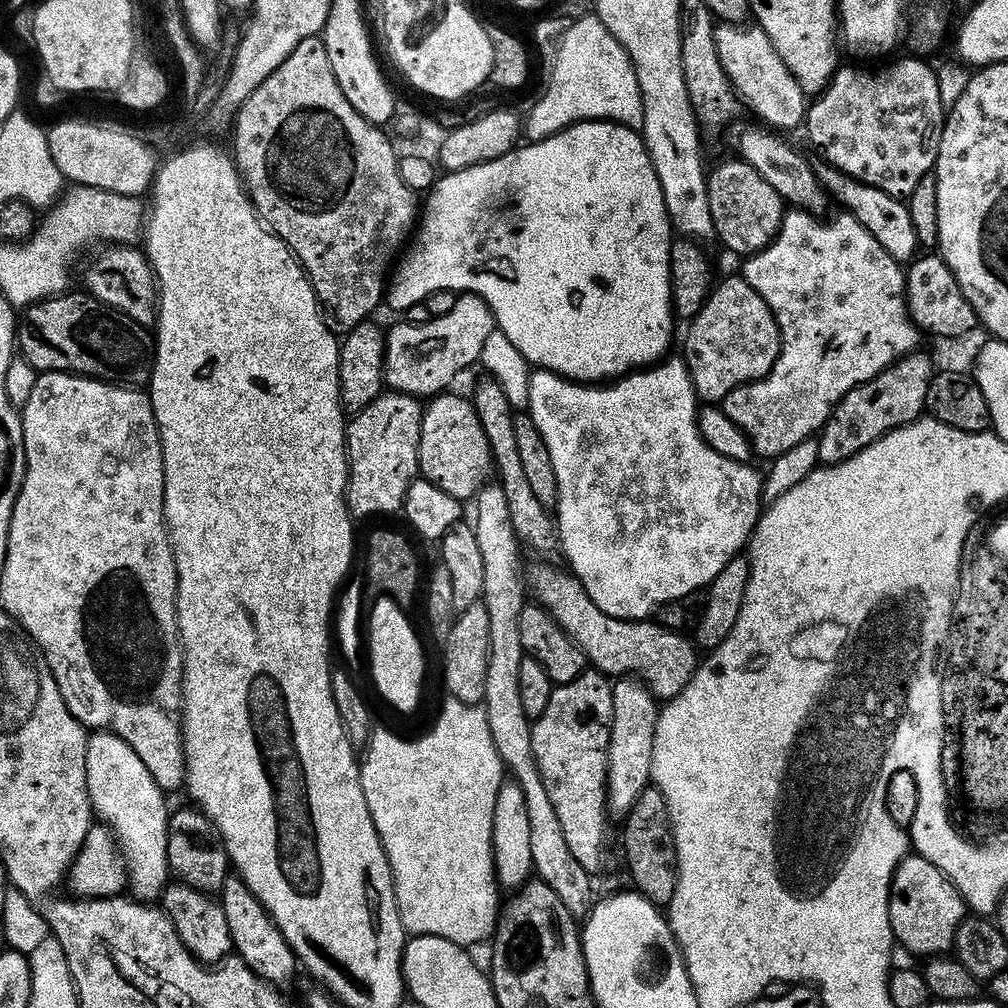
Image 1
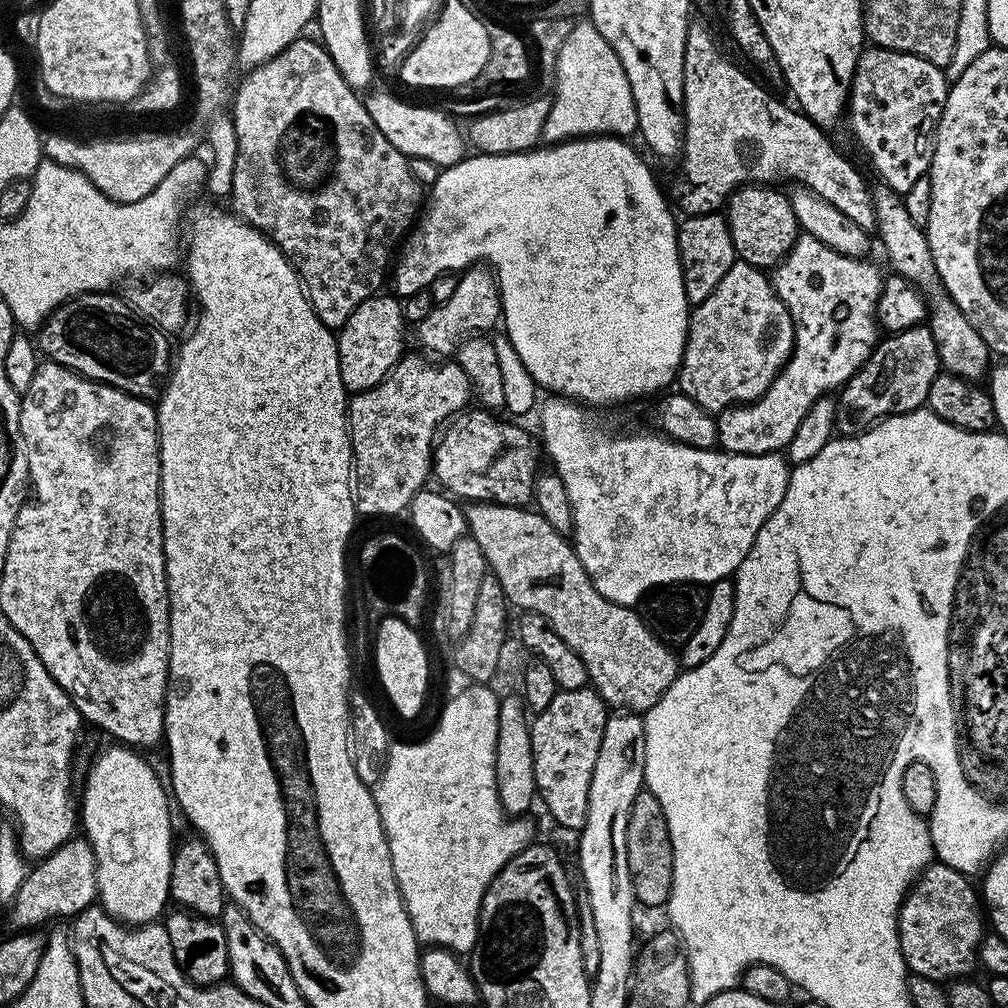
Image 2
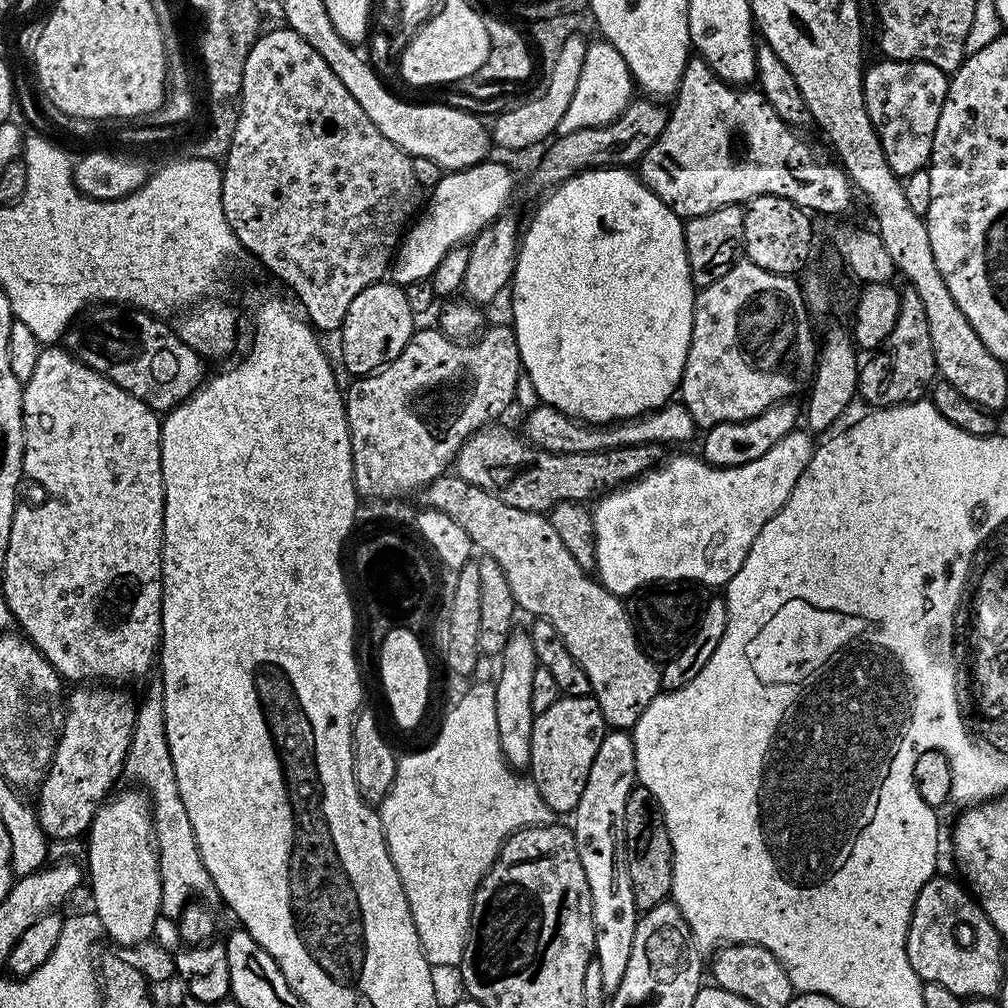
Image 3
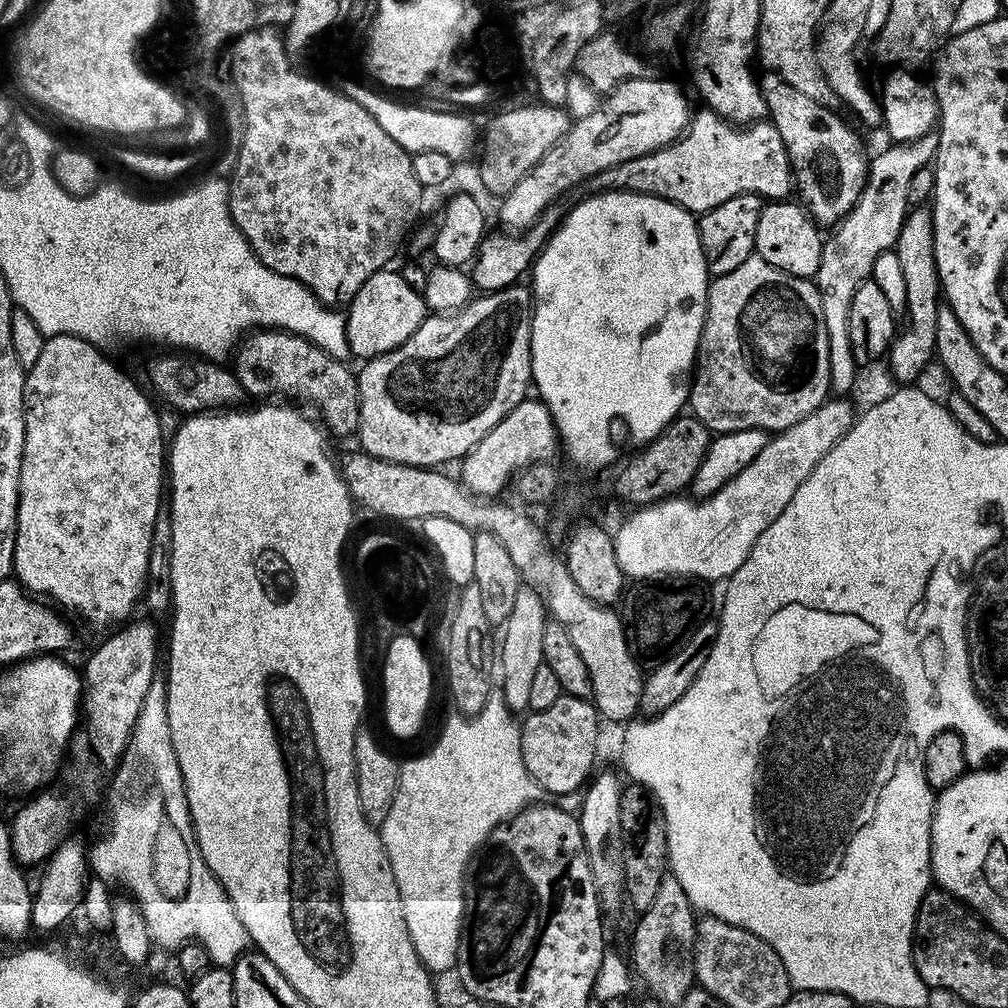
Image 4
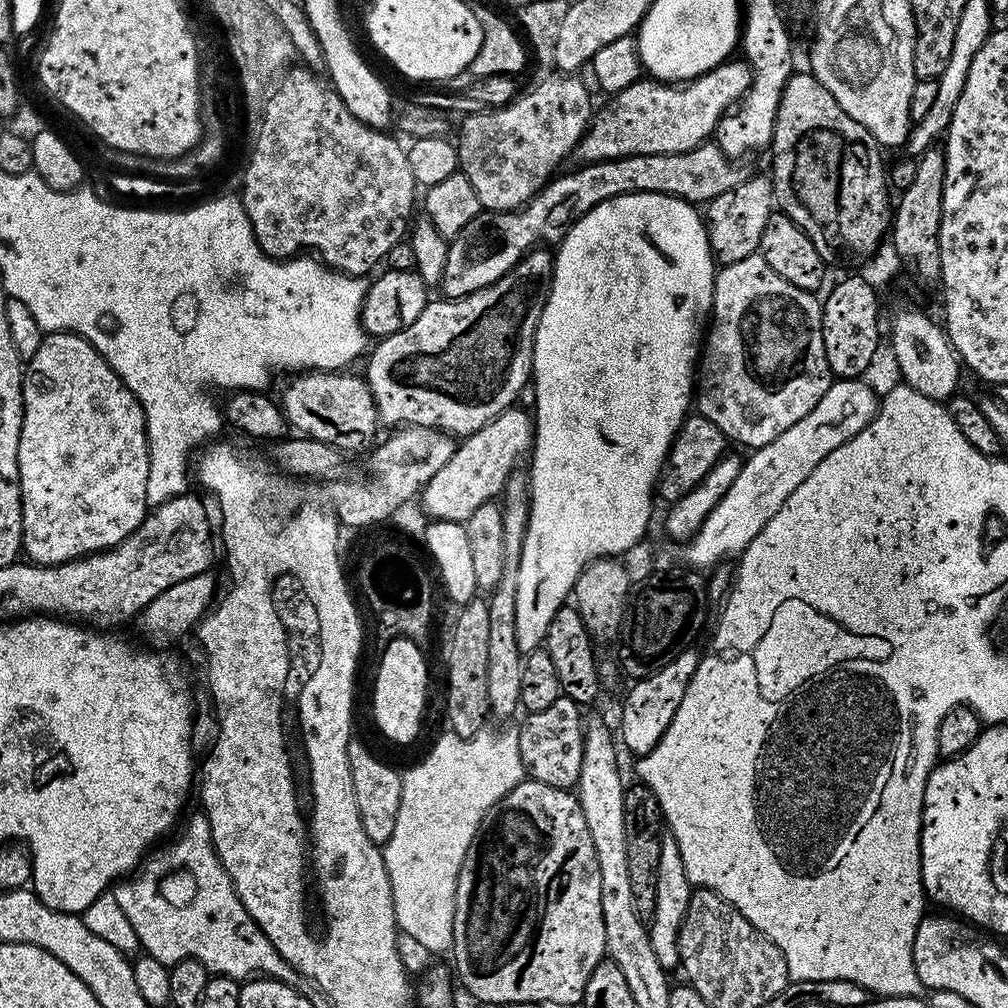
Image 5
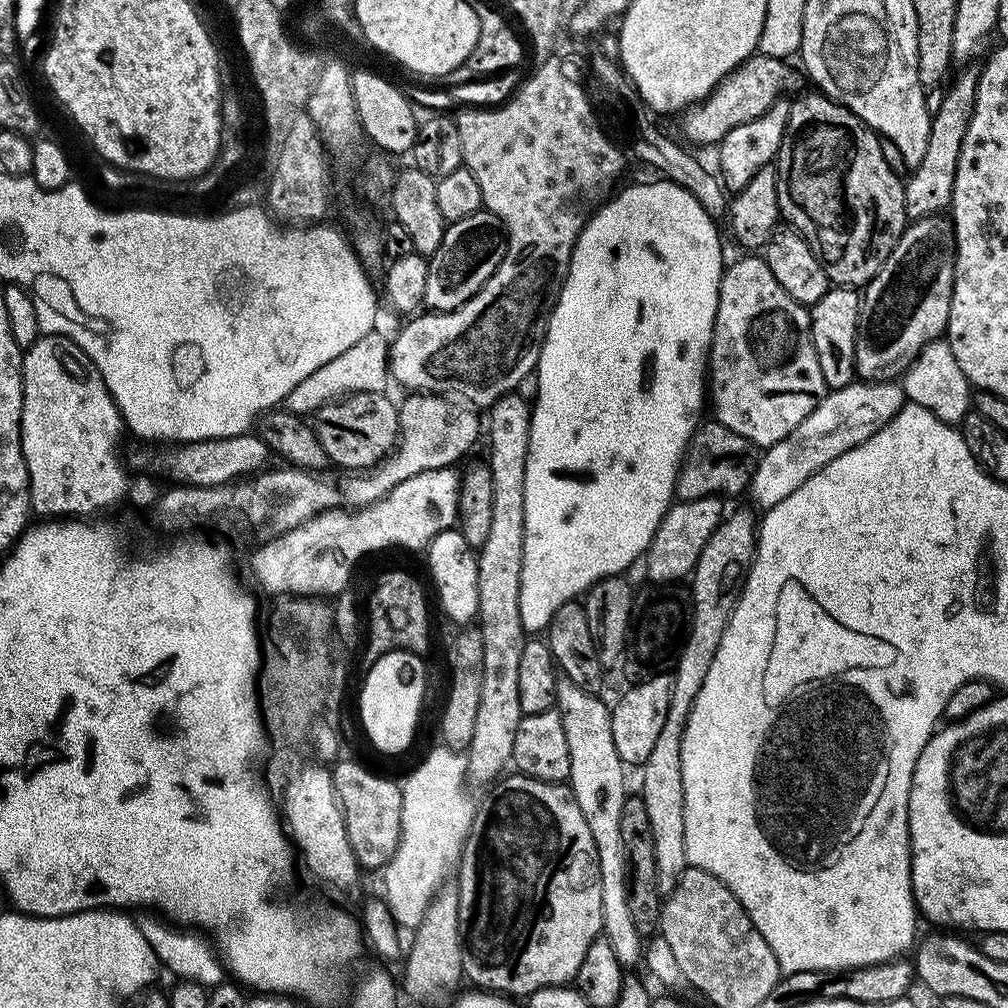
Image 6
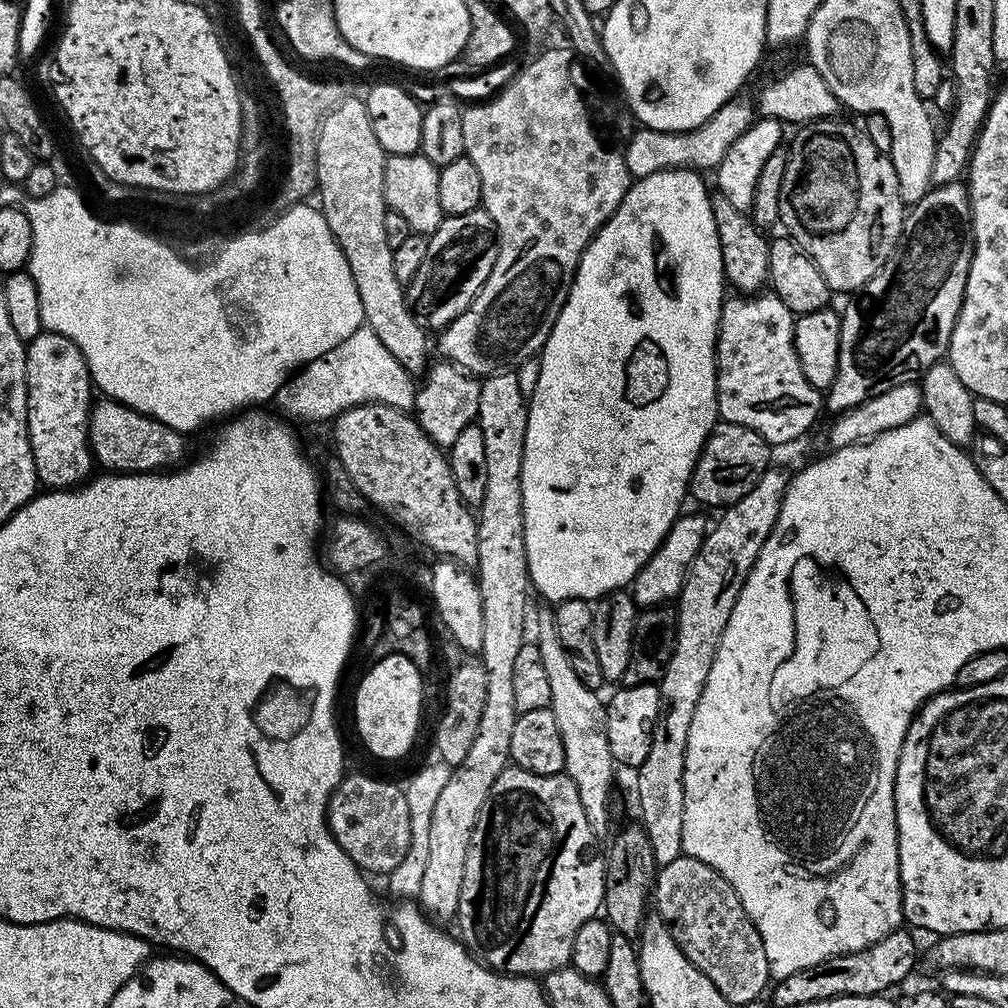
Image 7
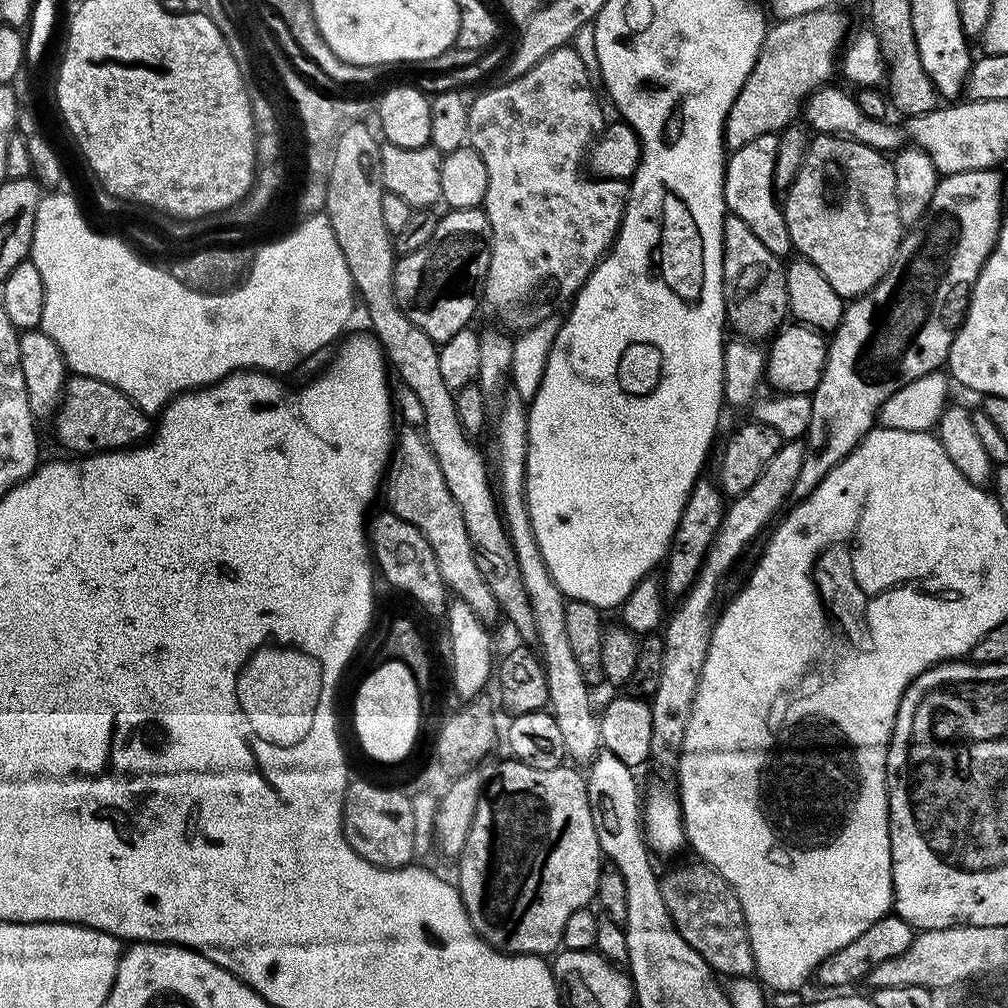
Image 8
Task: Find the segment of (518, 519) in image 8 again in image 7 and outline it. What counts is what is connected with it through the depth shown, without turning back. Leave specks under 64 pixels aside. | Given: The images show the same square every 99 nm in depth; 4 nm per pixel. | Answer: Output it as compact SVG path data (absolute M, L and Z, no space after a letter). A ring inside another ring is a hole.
M551 611L537 614L534 642L538 650L542 650L542 667L550 682L551 710L558 722L558 734L562 734L562 746L566 746L564 772L578 790L582 810L586 810L586 822L590 822L590 830L594 830L597 837L607 837L608 799L612 796L612 768L614 769L610 742L606 738L608 709L605 701L596 697L599 696L597 689L586 687L582 678L574 674L574 666L570 666L570 658L558 638L556 621Z

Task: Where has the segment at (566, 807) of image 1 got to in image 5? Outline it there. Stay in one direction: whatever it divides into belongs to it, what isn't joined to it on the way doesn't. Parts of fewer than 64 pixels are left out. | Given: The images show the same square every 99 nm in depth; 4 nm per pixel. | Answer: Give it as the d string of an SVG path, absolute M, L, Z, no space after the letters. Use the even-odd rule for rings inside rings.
M561 694L558 702L546 706L546 710L527 713L524 725L518 728L518 750L525 773L531 779L555 788L575 789L582 774L582 750L584 749L585 717L580 717L581 705Z

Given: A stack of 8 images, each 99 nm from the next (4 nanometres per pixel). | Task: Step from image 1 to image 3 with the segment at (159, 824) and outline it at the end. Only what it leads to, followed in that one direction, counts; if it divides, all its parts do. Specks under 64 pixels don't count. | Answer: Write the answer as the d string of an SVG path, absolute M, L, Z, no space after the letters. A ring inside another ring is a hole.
M117 791L105 800L96 811L92 827L86 836L86 876L87 879L88 876L92 879L92 904L96 907L97 916L95 919L103 935L109 936L113 945L122 948L135 948L138 944L151 941L156 919L161 919L162 916L160 859L156 856L152 831L152 806L143 791L136 791Z

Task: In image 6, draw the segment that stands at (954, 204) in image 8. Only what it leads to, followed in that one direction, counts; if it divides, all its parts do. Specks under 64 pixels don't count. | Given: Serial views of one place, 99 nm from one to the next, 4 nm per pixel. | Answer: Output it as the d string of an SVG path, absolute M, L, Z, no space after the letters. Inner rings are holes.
M940 214L923 216L922 219L911 221L905 227L890 258L886 258L875 278L862 289L860 325L856 335L856 375L861 381L895 381L903 377L918 353L931 340L941 339L947 333L955 269L956 234L952 230L951 219Z

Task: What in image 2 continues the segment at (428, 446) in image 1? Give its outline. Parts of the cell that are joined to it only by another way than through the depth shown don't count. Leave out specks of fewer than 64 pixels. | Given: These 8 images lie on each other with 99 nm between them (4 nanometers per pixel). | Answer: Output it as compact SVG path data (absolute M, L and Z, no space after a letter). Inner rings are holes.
M472 411L457 412L439 433L432 453L431 475L445 493L464 502L527 505L533 499L536 477L542 468L542 448L537 437L535 440L516 424L495 420L495 415L487 411Z

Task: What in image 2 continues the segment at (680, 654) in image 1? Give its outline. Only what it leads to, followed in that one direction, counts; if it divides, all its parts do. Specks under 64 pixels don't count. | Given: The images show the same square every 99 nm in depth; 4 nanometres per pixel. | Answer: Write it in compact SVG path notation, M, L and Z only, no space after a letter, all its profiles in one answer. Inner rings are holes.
M491 502L467 505L468 532L474 542L482 546L482 554L486 554L491 575L498 578L509 605L516 607L517 604L517 609L542 614L542 618L546 618L546 622L558 630L558 638L562 638L562 642L566 642L566 646L570 646L570 650L582 658L591 687L596 689L609 709L637 714L649 712L678 675L677 653L648 629L643 615L635 607L615 604L602 598L586 574L575 547L558 530L554 530L554 526L550 526L550 522L546 522L539 512L528 510L524 506Z

